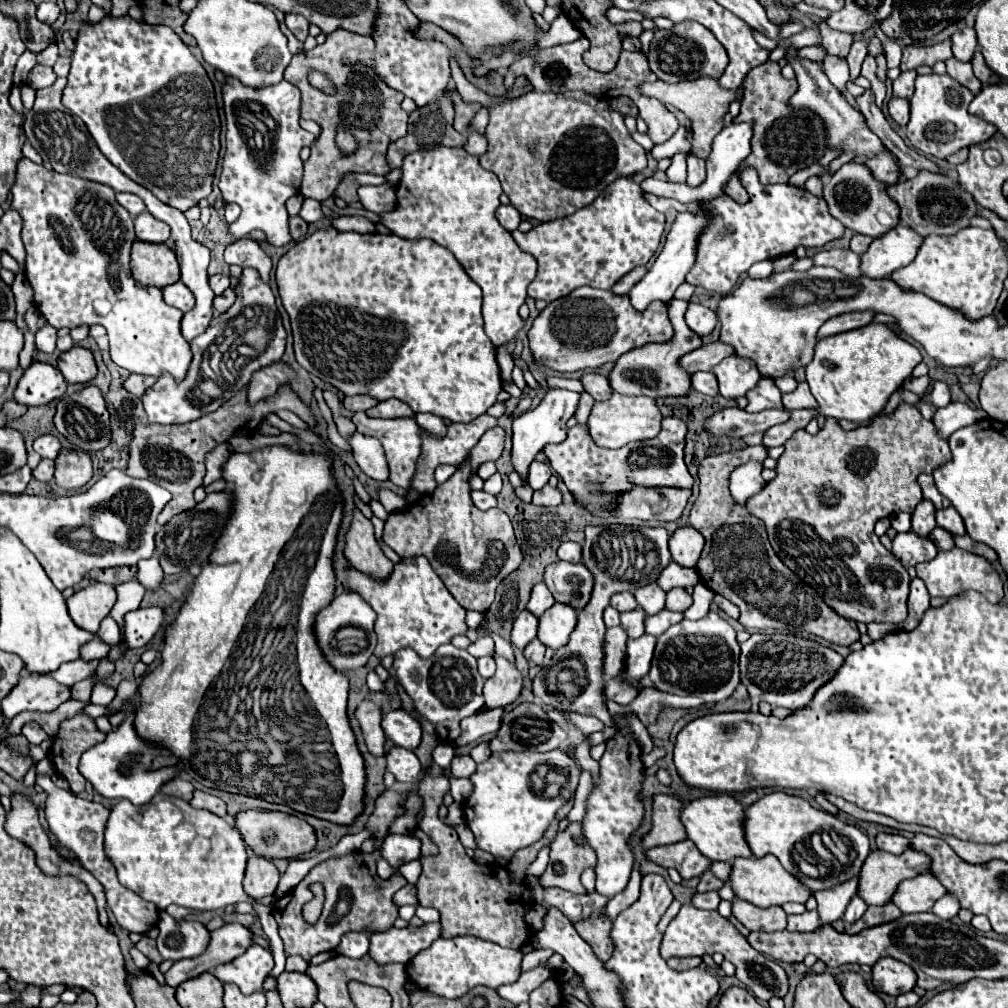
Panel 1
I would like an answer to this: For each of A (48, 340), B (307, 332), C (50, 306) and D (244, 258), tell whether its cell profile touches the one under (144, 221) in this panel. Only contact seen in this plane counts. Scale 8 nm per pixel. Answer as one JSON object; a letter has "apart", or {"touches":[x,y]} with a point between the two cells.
{"A":"apart","B":"apart","C":{"touches":[133,229]},"D":"apart"}

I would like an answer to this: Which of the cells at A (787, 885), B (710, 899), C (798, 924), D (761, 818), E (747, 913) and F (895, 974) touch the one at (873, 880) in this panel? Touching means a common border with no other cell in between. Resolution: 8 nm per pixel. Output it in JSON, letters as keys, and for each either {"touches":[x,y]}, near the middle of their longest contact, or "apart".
{"A":"apart","B":"apart","C":"apart","D":{"touches":[863,863]},"E":"apart","F":"apart"}

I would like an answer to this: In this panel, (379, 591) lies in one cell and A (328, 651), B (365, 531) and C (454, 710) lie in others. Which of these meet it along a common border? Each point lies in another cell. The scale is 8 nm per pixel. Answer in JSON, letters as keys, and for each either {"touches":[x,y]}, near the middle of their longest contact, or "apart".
{"A":{"touches":[374,613]},"B":{"touches":[370,574]},"C":{"touches":[418,654]}}

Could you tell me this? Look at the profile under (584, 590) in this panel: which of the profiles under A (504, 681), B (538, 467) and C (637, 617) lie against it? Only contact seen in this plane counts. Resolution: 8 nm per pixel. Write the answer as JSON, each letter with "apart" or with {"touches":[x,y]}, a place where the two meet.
{"A":"apart","B":"apart","C":"apart"}

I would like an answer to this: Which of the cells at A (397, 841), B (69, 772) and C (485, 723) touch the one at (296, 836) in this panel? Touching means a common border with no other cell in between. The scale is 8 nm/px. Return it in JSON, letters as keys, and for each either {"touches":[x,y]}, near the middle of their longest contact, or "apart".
{"A":"apart","B":"apart","C":"apart"}

